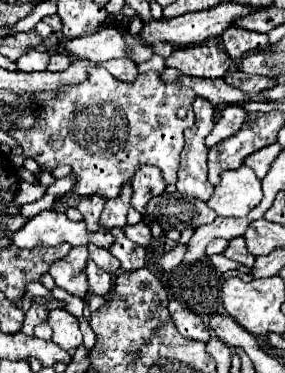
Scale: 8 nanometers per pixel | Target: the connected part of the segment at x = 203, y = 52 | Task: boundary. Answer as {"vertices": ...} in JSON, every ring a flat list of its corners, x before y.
{"vertices":[[204,42,196,46,176,48,168,58,166,66,178,70,178,54,180,54,180,72,186,76,198,76,198,78,222,78,232,58,226,54,226,50,218,42]]}

